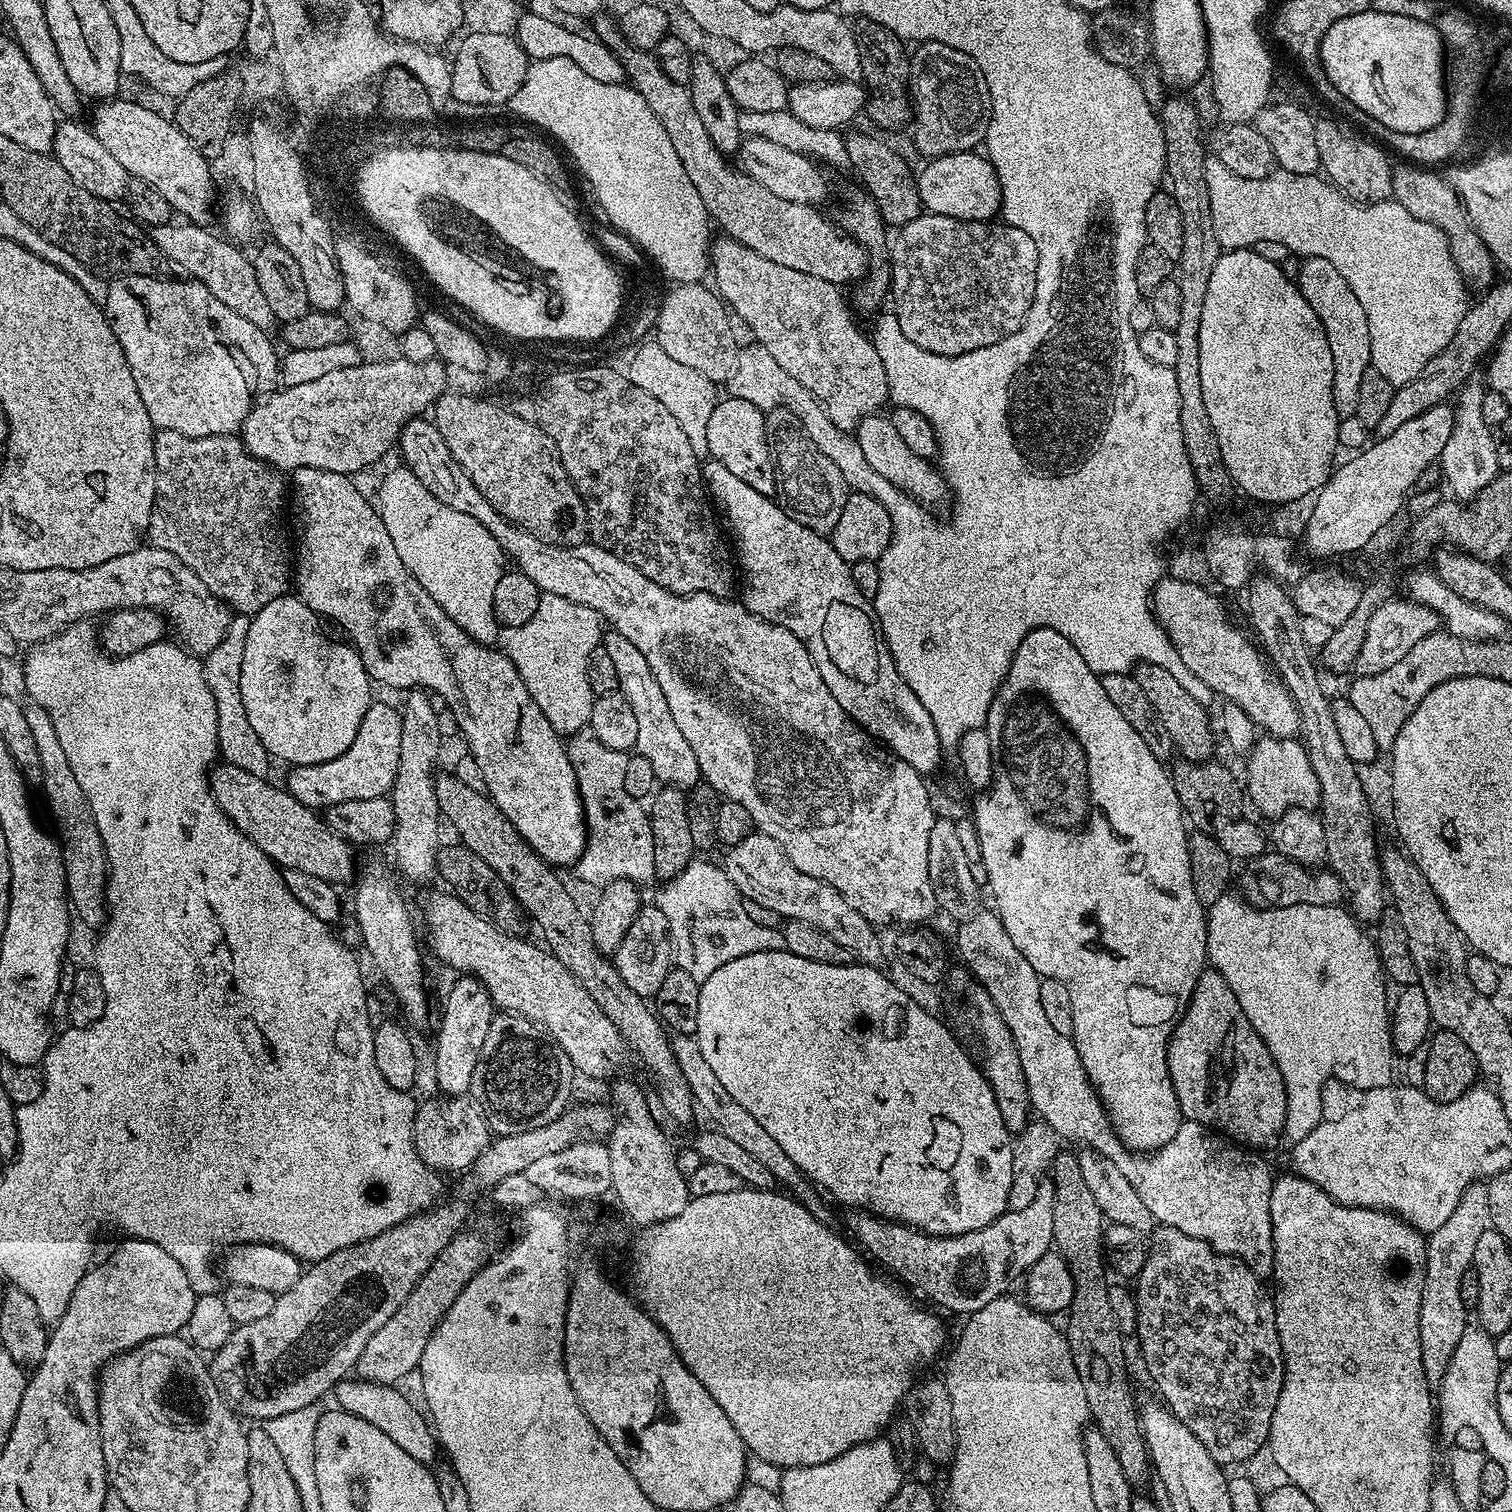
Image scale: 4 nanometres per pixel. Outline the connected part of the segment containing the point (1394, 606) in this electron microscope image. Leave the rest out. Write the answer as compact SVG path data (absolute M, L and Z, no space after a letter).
M1389 598L1382 601L1378 610L1370 614L1370 626L1366 626L1366 638L1356 659L1355 671L1362 676L1373 676L1382 670L1390 670L1394 662L1406 658L1406 654L1410 654L1410 650L1414 650L1414 646L1418 646L1422 638L1426 638L1440 627L1440 615L1424 604L1418 604L1415 600L1407 598L1401 600Z

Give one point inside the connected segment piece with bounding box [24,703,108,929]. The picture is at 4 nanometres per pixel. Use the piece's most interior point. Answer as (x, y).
(85, 867)

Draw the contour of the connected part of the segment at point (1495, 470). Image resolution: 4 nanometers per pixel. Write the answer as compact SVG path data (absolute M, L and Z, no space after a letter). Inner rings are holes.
M1472 378L1467 384L1463 384L1454 397L1450 442L1446 442L1438 461L1438 468L1444 471L1444 480L1448 483L1449 490L1453 492L1449 493L1460 502L1475 501L1476 495L1498 475L1502 468L1500 456L1496 453L1497 437L1486 422L1486 418L1482 418L1482 398L1486 388L1477 380Z

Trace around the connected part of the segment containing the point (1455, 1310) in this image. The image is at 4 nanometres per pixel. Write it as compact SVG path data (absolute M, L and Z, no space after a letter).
M1477 1182L1462 1194L1458 1206L1454 1206L1454 1214L1446 1218L1446 1223L1438 1226L1438 1230L1434 1230L1427 1237L1428 1249L1424 1263L1424 1285L1418 1326L1422 1366L1429 1385L1439 1385L1446 1374L1446 1366L1450 1366L1450 1358L1454 1354L1454 1346L1458 1346L1458 1338L1462 1338L1462 1334L1469 1327L1470 1312L1462 1302L1462 1274L1466 1274L1466 1270L1472 1266L1478 1238L1482 1238L1491 1223L1488 1185Z

